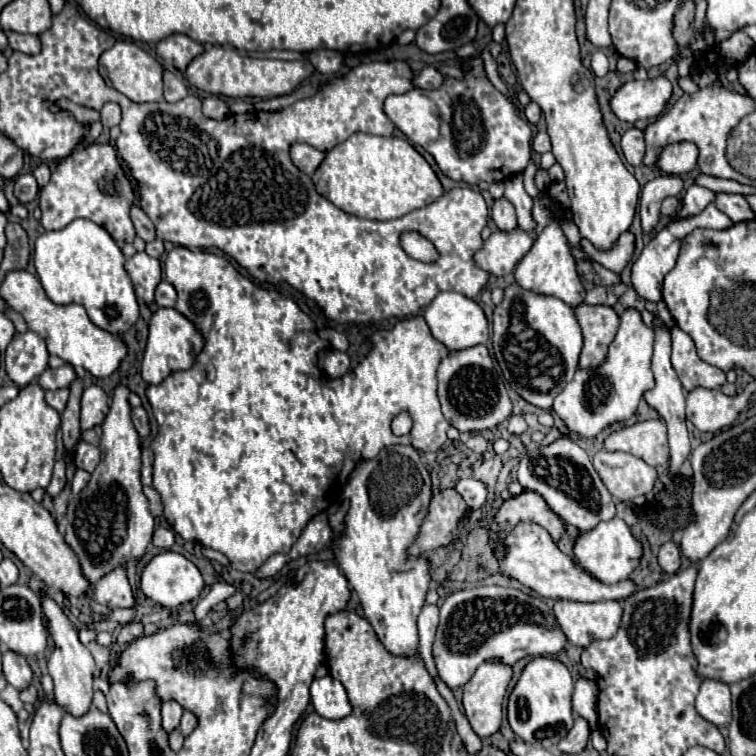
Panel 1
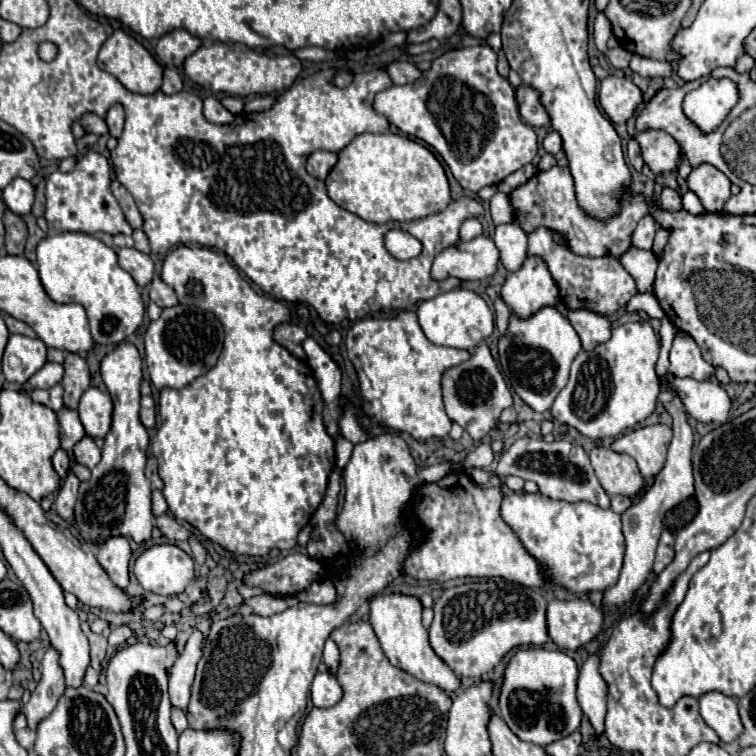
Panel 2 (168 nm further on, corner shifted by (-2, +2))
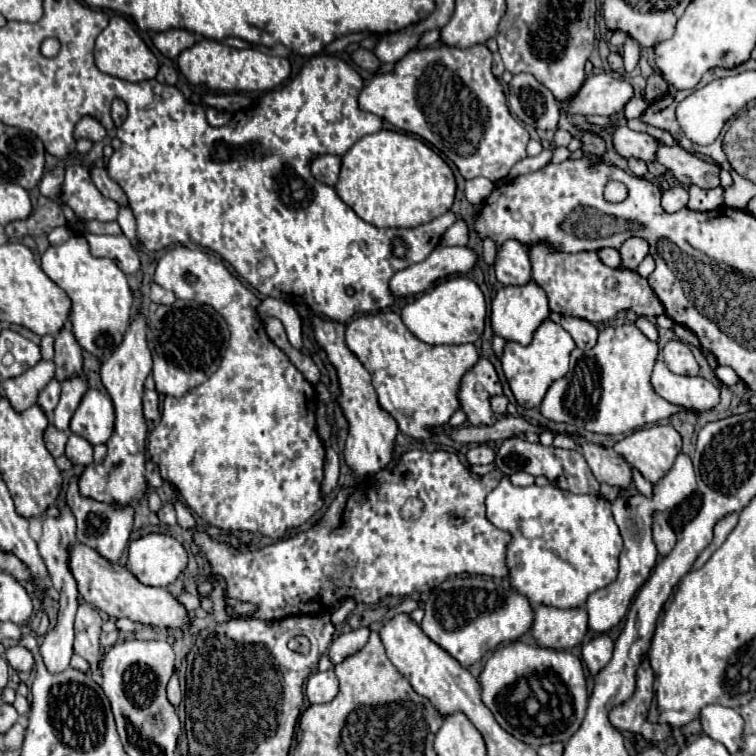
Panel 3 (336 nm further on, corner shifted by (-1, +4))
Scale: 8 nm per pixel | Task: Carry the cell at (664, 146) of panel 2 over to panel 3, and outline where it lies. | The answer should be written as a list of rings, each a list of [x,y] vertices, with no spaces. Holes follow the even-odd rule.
[[[617,127],[613,133],[613,145],[617,153],[627,159],[637,157],[637,159],[643,159],[645,163],[657,159],[659,141],[649,133],[631,131],[629,127]]]

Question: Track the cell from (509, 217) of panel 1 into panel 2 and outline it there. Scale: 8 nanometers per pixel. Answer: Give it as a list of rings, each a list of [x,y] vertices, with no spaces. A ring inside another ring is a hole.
[[[498,225],[494,233],[494,243],[500,251],[500,263],[506,267],[506,271],[518,271],[524,265],[526,253],[526,233],[516,225]]]

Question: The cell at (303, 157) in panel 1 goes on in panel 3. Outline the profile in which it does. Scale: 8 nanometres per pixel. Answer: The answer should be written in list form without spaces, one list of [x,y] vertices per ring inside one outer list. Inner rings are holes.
[[[319,155],[311,163],[313,177],[325,185],[333,185],[337,181],[339,169],[341,169],[341,157],[337,155]]]

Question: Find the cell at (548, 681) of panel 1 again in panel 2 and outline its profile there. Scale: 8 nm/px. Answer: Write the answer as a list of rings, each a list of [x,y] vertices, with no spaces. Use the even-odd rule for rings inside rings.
[[[544,647],[520,649],[512,655],[504,669],[498,707],[506,725],[522,741],[546,747],[574,733],[582,723],[582,709],[576,699],[578,665],[564,651]]]

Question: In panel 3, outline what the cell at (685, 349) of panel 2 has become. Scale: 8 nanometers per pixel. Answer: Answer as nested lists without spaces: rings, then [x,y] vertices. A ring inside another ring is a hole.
[[[669,341],[663,347],[663,359],[667,367],[677,375],[697,375],[699,363],[695,361],[691,349],[683,341]]]

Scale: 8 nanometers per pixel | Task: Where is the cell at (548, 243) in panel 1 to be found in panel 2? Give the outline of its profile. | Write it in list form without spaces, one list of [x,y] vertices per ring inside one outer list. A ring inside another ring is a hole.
[[[528,255],[520,271],[508,273],[500,297],[520,319],[528,319],[542,307],[560,301],[558,287],[546,269],[546,263],[532,255]]]

